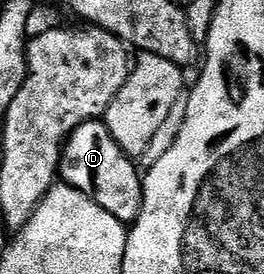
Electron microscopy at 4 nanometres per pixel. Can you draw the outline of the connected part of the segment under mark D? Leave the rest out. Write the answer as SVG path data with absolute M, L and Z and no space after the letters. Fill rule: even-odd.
M92 120L81 124L67 137L59 161L62 185L79 190L105 212L124 224L134 223L143 207L143 180L135 171L132 155L126 154L113 140L106 121Z

